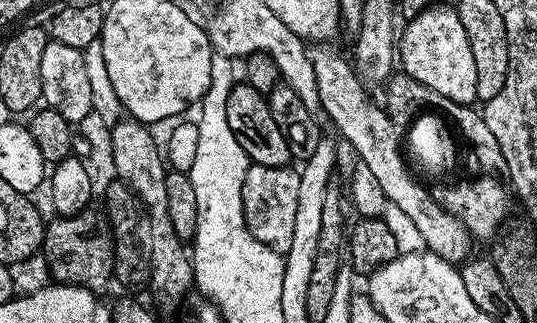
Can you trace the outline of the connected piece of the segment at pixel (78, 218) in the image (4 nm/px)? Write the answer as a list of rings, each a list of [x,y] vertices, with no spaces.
[[[89,207],[83,209],[81,213],[75,213],[72,217],[62,217],[59,215],[53,216],[53,221],[49,220],[44,226],[44,243],[42,246],[42,258],[48,264],[48,269],[52,272],[51,280],[53,282],[62,284],[62,285],[77,285],[83,289],[88,289],[94,294],[104,295],[104,292],[108,289],[108,284],[113,284],[114,274],[116,272],[116,242],[112,239],[112,229],[108,225],[108,218],[99,208]]]

